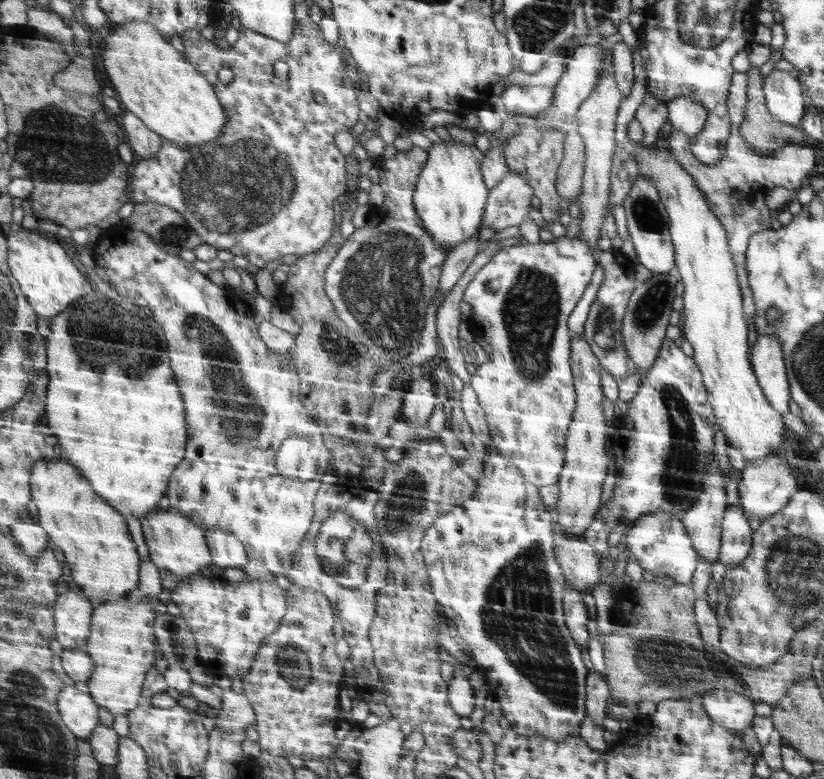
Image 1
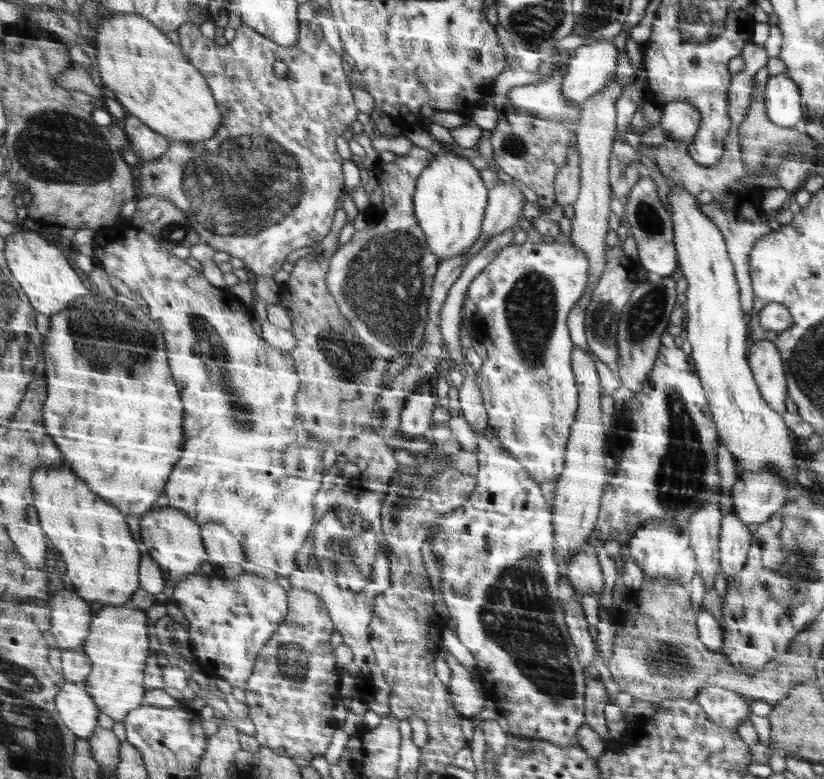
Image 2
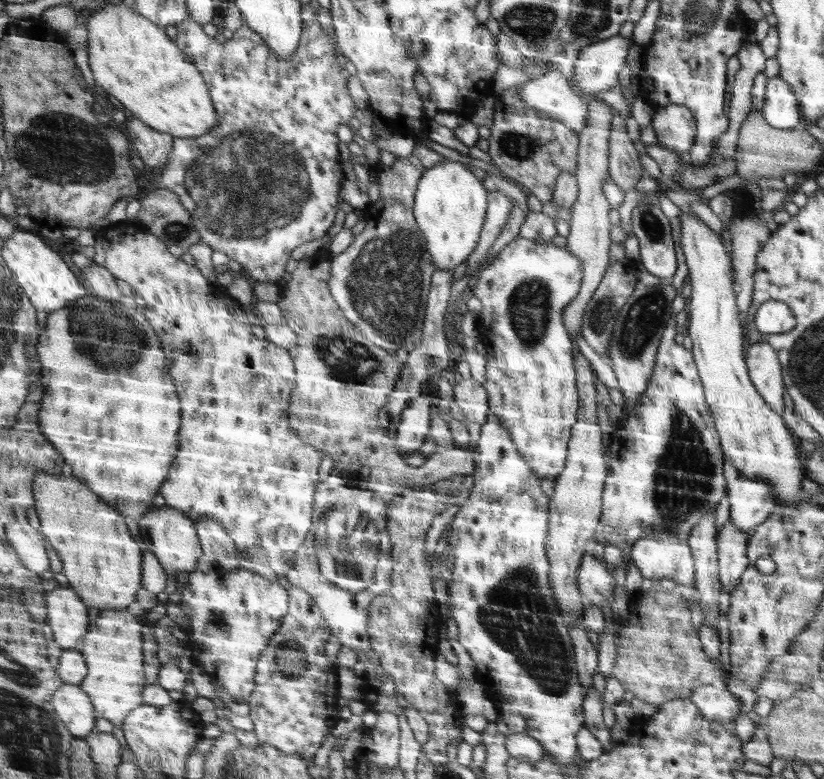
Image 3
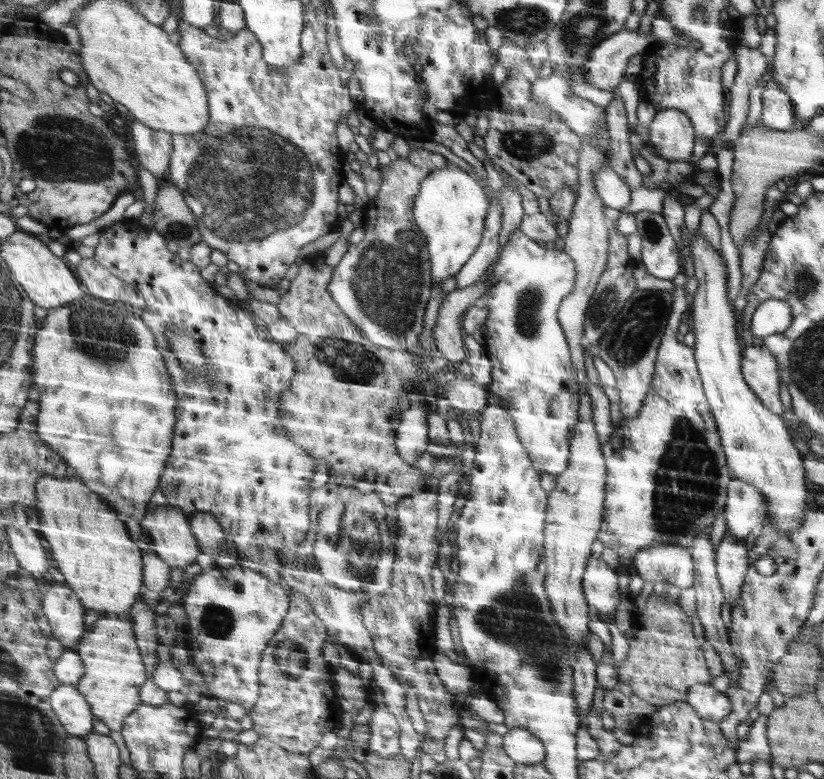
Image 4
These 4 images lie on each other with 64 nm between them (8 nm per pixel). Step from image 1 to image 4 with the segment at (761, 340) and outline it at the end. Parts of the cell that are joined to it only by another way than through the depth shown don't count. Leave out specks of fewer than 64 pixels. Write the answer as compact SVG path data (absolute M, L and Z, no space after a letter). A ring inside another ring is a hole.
M763 344L745 348L745 360L743 360L743 370L741 374L745 376L745 382L757 394L757 398L773 412L781 414L783 406L779 402L779 362L769 348Z

